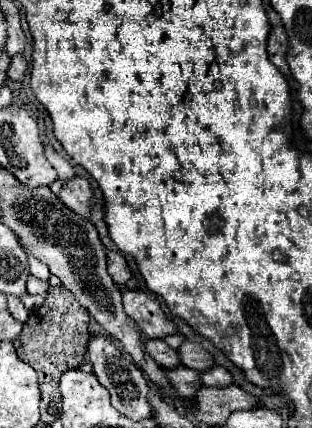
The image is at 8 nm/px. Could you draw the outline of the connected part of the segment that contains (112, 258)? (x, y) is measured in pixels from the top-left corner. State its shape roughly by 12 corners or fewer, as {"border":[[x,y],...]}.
{"border":[[108,251],[108,273],[116,285],[132,277],[124,257]]}

